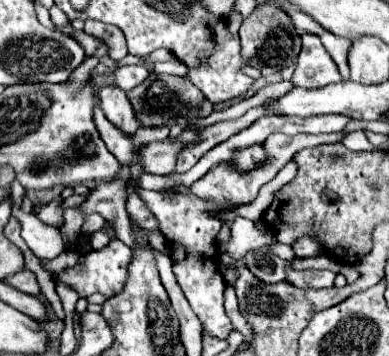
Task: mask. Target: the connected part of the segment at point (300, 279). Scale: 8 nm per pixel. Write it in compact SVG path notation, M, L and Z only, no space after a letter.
M287 269L287 277L285 281L291 283L293 287L299 289L321 289L321 287L333 287L333 279L335 273L330 270L313 270L295 271L295 269Z

